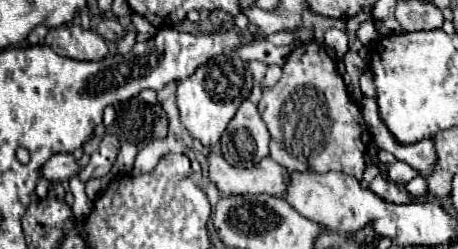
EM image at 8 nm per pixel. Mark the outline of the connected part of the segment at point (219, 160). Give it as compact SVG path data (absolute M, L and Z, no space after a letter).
M207 153L209 181L223 195L247 195L247 193L269 193L283 197L289 177L287 169L275 163L271 157L263 157L251 167L233 167L221 153Z

